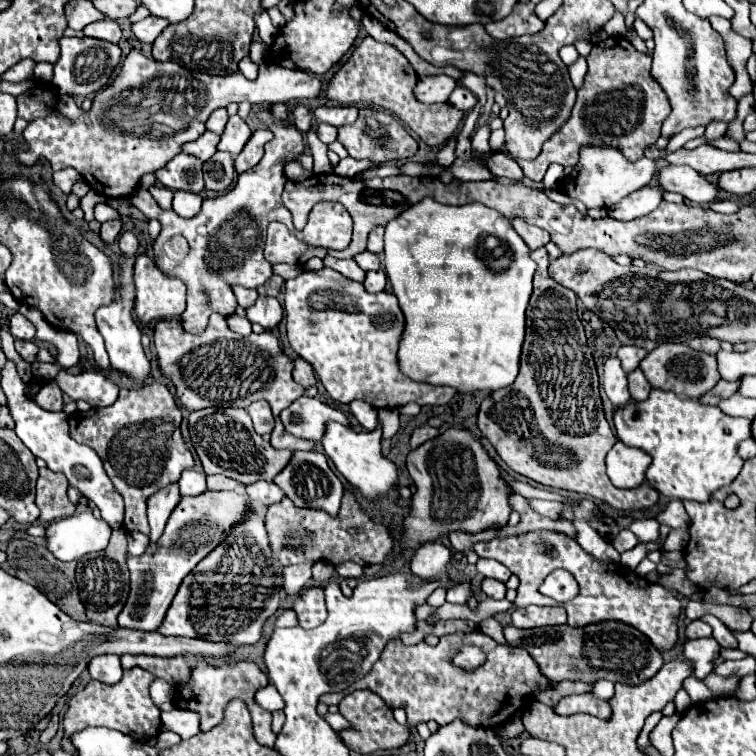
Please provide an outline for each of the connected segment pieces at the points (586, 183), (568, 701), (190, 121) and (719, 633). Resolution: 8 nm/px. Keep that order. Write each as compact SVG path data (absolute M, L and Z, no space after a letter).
M584 145L580 149L580 159L576 163L576 169L572 175L564 179L560 185L562 193L568 195L572 201L580 201L586 209L592 207L612 207L632 191L638 191L654 179L658 171L658 161L656 159L638 159L638 161L628 161L620 149L612 145Z
M568 695L560 699L560 703L554 707L556 713L560 715L572 715L572 713L590 713L600 719L608 719L608 703L602 699L596 699L592 695Z
M130 51L122 63L120 75L110 87L106 87L94 97L92 109L88 113L84 113L70 97L62 95L60 117L32 121L22 133L22 137L28 141L28 151L17 150L16 153L20 163L28 167L33 166L39 157L46 157L52 163L54 171L74 167L94 191L118 199L122 195L130 195L144 173L162 169L164 163L168 163L174 155L180 153L180 147L184 143L196 141L206 131L204 123L214 109L228 107L232 101L250 101L252 105L274 105L290 103L296 99L312 99L320 93L320 87L320 75L310 77L304 71L286 69L274 63L262 63L258 69L258 77L254 81L248 81L242 73L208 75L200 71L188 71L178 63L158 63L154 59L144 57L140 51Z
M704 615L704 617L700 617L702 621L708 621L708 625L714 629L714 639L722 645L722 647L736 647L738 643L736 643L736 639L732 637L732 633L722 625L722 621L720 619L716 619L714 615Z

